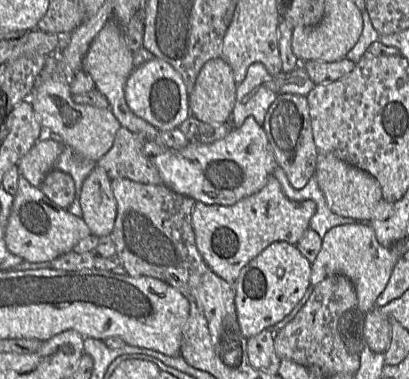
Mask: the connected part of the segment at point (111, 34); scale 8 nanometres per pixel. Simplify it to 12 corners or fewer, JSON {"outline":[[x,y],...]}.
{"outline":[[110,19],[91,44],[82,70],[106,97],[122,127],[144,140],[159,130],[125,100],[134,53]]}

